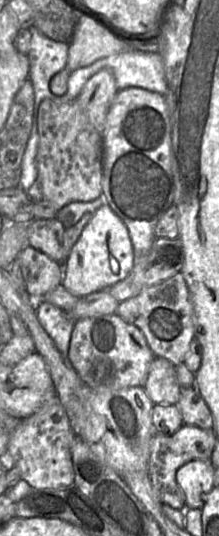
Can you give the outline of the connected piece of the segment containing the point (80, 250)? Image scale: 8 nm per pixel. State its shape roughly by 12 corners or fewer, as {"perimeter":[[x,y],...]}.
{"perimeter":[[107,203],[64,264],[76,297],[107,290],[132,271],[128,229]]}

